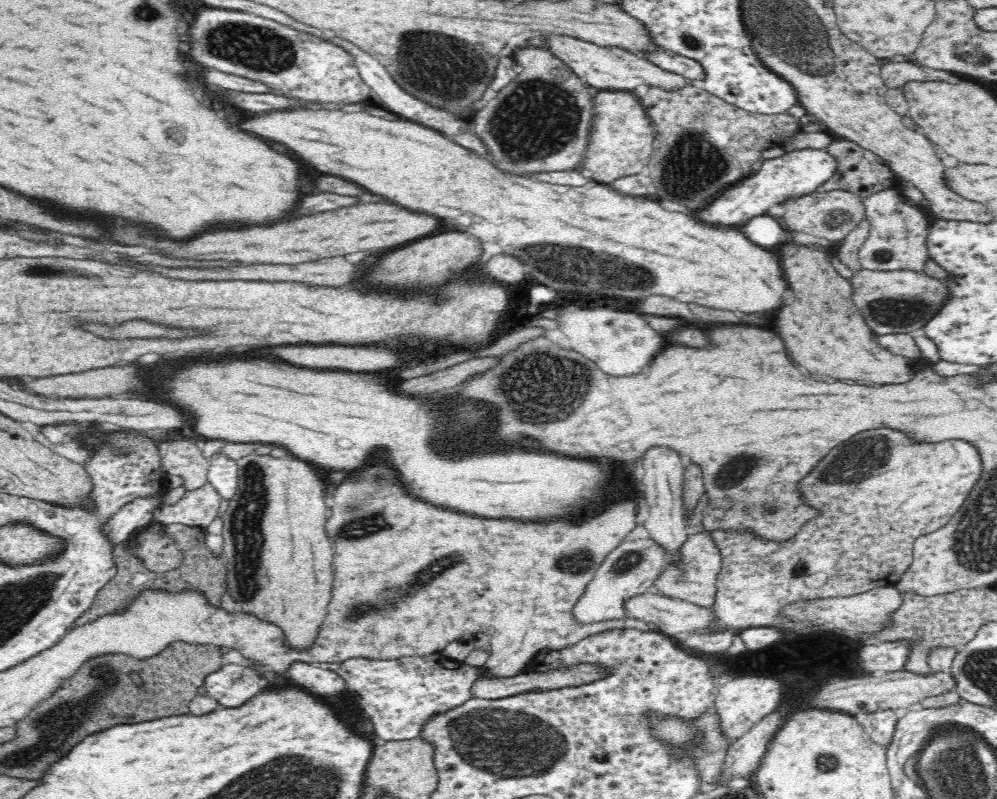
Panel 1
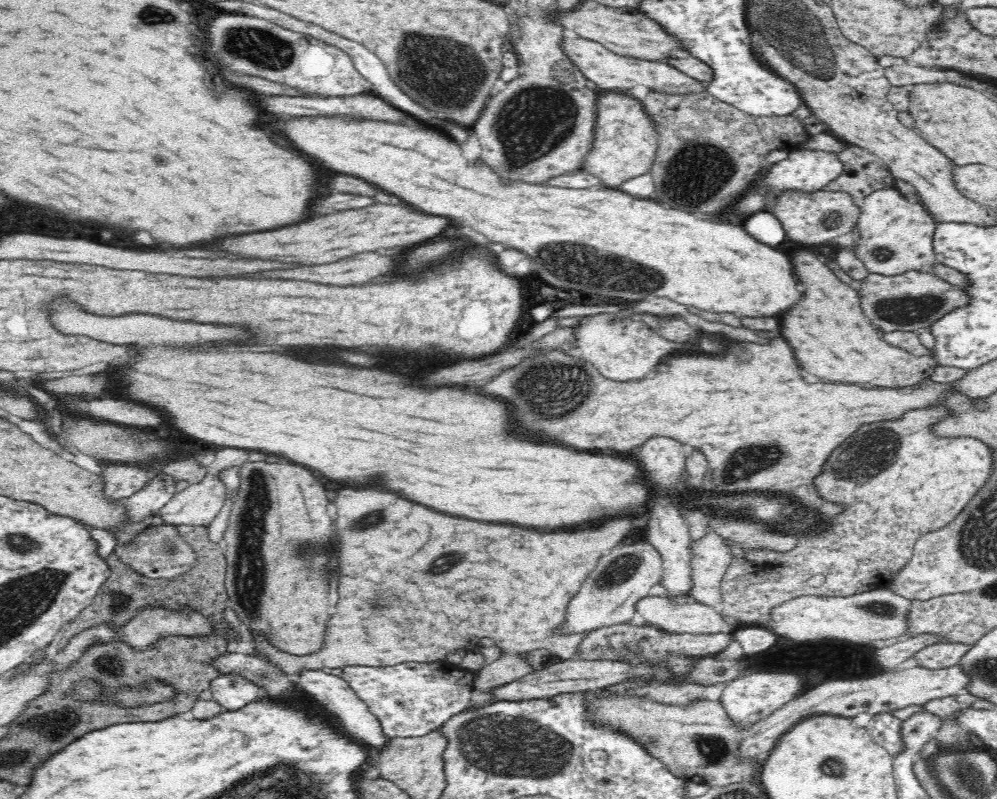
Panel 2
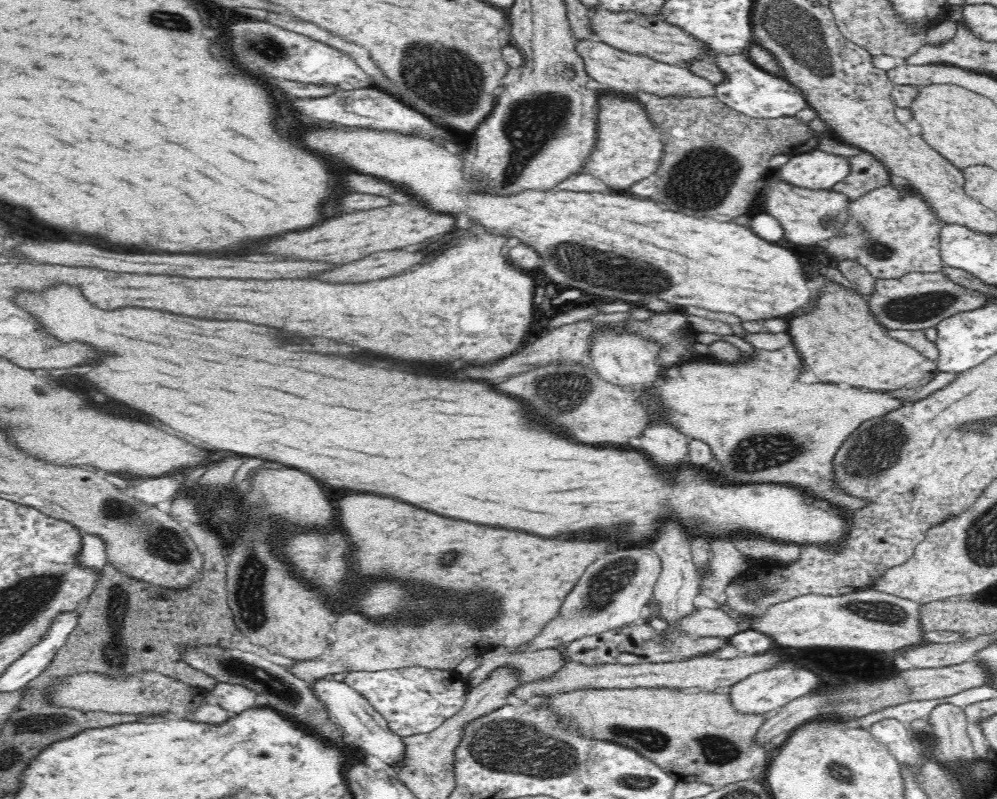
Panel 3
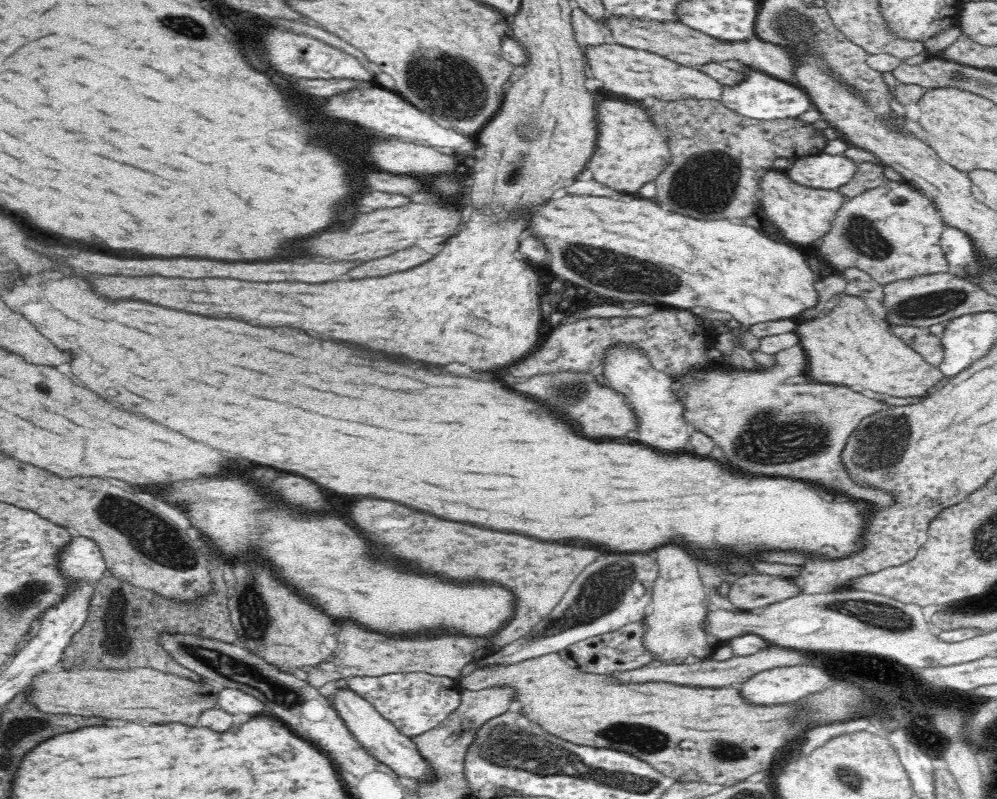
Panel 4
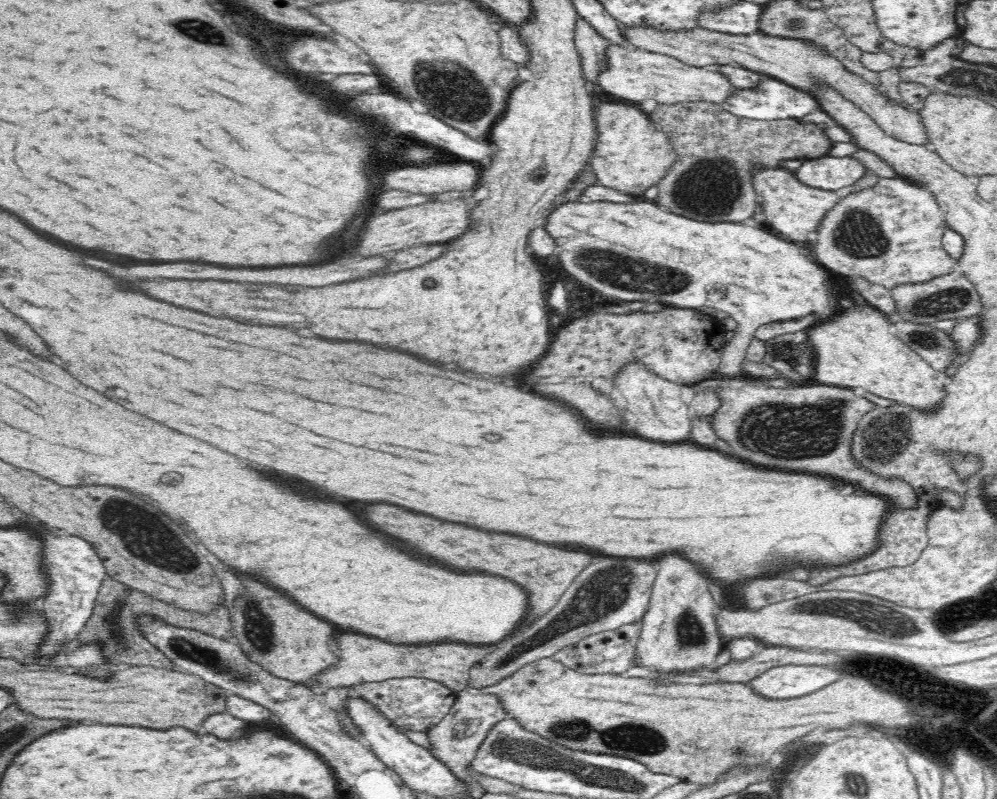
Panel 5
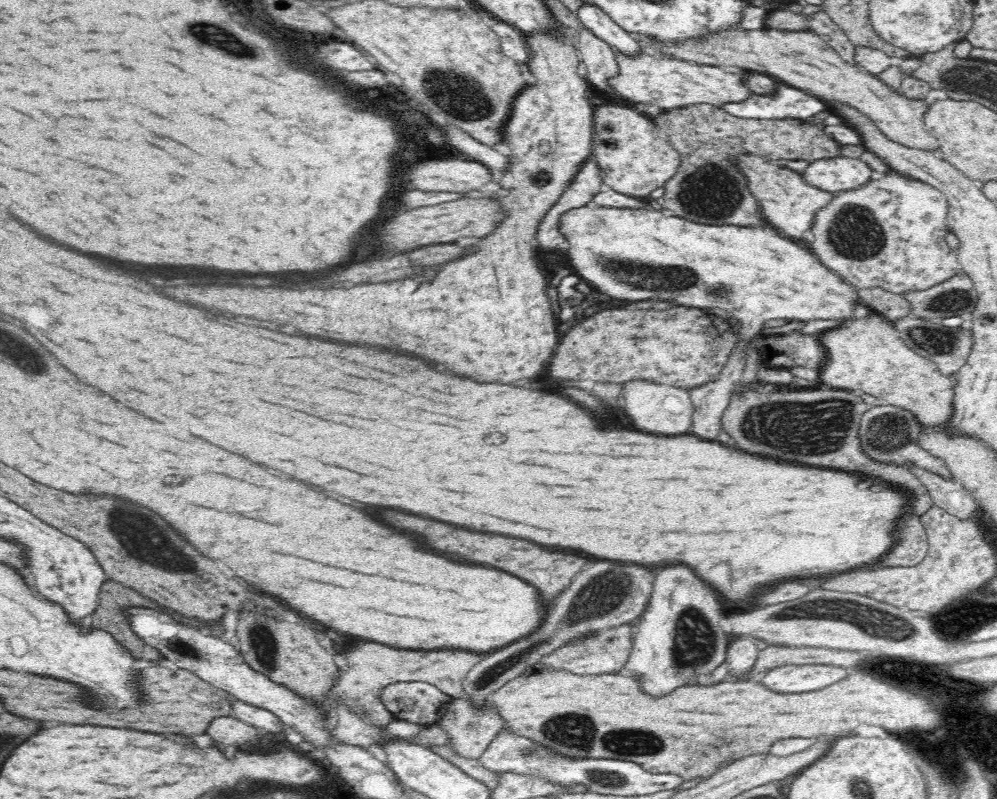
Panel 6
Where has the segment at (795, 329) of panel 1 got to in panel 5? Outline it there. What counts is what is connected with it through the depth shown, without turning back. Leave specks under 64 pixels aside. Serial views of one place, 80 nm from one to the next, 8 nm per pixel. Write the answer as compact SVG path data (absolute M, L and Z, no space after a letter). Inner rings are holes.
M871 305L844 310L832 322L812 328L808 338L816 350L814 376L822 384L862 388L870 394L924 413L937 411L941 400L947 395L945 388L950 377L930 366L929 362L902 342L894 331L894 319Z

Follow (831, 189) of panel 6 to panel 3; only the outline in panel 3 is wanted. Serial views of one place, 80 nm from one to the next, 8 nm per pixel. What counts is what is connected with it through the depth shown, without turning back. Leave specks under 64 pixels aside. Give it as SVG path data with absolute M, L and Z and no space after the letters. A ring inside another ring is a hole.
M822 150L791 155L789 161L772 172L787 184L816 189L832 189L850 174L849 159Z

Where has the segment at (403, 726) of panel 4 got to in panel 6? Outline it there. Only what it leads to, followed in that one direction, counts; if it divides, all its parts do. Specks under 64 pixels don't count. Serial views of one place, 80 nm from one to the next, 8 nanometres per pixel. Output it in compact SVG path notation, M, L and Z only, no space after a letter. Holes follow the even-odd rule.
M397 682L382 690L382 701L393 717L422 725L439 722L452 699L425 682Z

